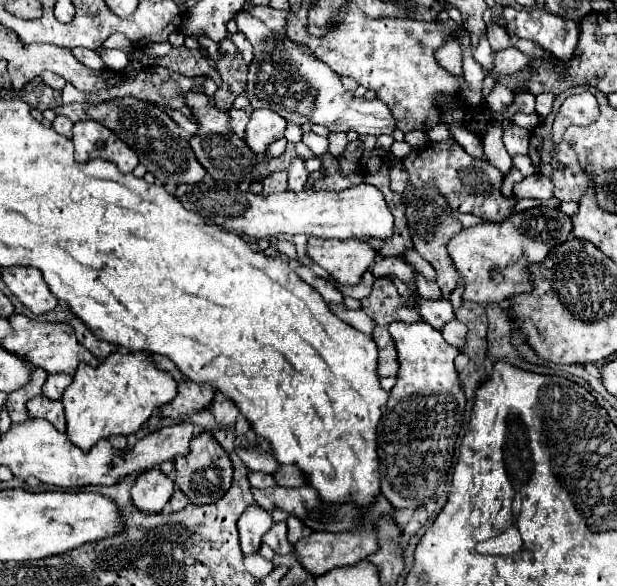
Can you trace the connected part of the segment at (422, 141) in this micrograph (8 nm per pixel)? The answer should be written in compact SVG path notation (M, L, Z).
M409 131L409 133L405 133L405 141L411 147L423 147L429 143L429 137L423 131Z

